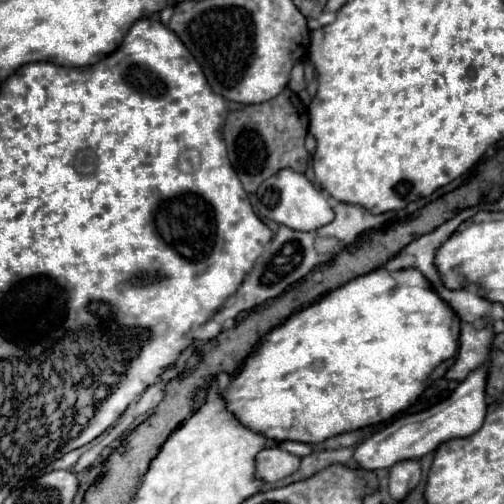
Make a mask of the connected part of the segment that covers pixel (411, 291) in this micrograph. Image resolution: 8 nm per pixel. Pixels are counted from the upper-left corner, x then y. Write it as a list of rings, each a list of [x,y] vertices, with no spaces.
[[[381,267],[381,269],[375,269],[367,275],[355,277],[349,283],[345,283],[343,287],[327,293],[321,301],[291,315],[283,325],[275,327],[269,335],[265,335],[261,345],[255,349],[255,353],[247,357],[239,375],[229,383],[223,397],[227,401],[229,411],[245,427],[249,427],[257,433],[263,433],[269,439],[321,443],[321,441],[325,441],[333,435],[339,435],[339,433],[347,433],[347,431],[355,431],[355,429],[361,429],[367,425],[377,425],[377,423],[389,421],[397,413],[409,409],[419,399],[419,395],[425,391],[427,381],[431,379],[433,371],[441,363],[451,363],[455,359],[455,339],[459,339],[459,323],[455,323],[455,315],[451,315],[451,307],[447,307],[447,303],[443,303],[443,299],[439,299],[439,295],[435,295],[435,291],[431,291],[431,285],[427,283],[427,279],[423,279],[423,275],[419,275],[419,271],[415,271],[415,269],[389,271],[389,269]]]

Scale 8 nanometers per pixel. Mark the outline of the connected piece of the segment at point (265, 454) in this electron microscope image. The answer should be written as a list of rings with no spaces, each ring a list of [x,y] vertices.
[[[269,447],[257,455],[257,477],[261,477],[267,483],[273,483],[293,475],[299,469],[299,465],[301,457],[279,447]]]

